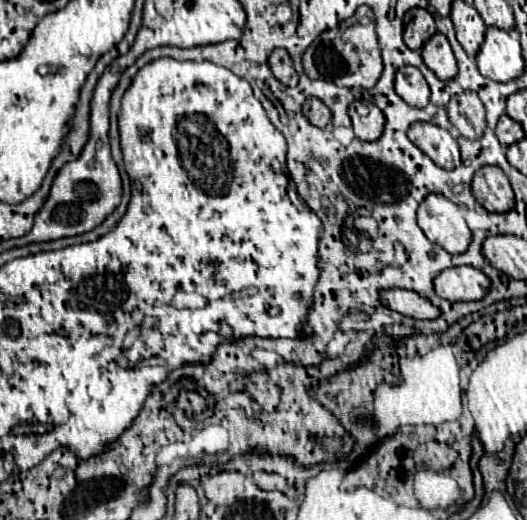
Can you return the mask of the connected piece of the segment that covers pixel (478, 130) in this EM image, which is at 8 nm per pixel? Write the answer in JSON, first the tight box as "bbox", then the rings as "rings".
{"bbox":[448,91,486,139],"rings":[[[464,91],[462,95],[454,95],[450,99],[448,117],[458,133],[466,139],[480,139],[486,129],[484,105],[472,91]]]}

